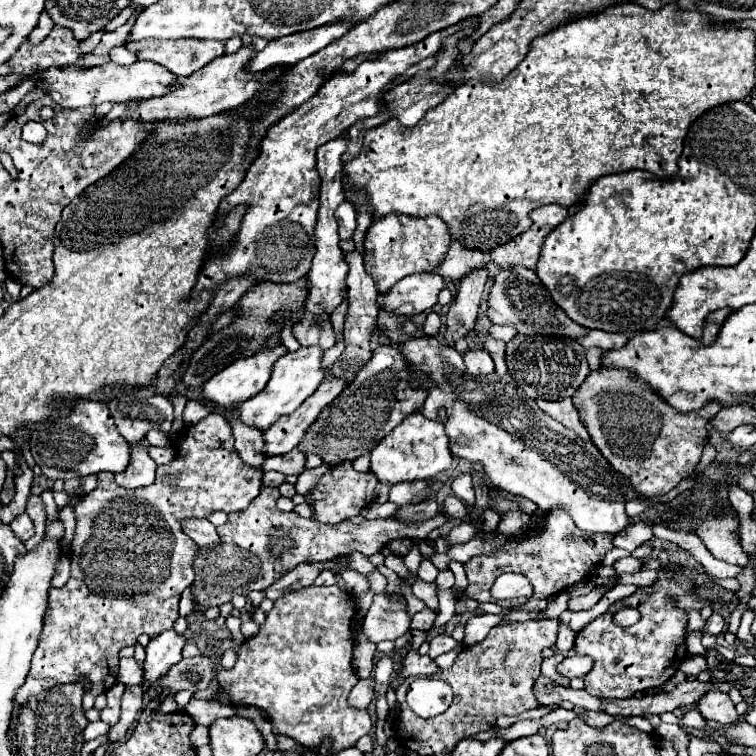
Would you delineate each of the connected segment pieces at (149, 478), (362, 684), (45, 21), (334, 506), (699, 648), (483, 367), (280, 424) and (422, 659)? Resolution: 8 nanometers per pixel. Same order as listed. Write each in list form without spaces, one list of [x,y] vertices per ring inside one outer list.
[[[135,445],[131,451],[129,467],[123,473],[115,475],[115,479],[119,487],[137,489],[137,487],[151,485],[155,481],[155,471],[157,471],[157,465],[147,453],[147,445]]]
[[[371,677],[359,681],[359,683],[353,687],[353,691],[349,693],[349,705],[355,707],[355,709],[367,709],[367,705],[369,705],[371,699],[373,699],[373,687],[375,687],[375,683],[373,683]]]
[[[41,11],[37,25],[35,25],[35,29],[31,31],[31,35],[29,35],[31,43],[41,43],[41,41],[49,35],[49,31],[51,31],[53,25],[55,25],[55,23],[53,23],[53,19],[49,17],[49,13],[47,13],[47,11]]]
[[[339,463],[331,473],[323,475],[319,485],[305,495],[306,502],[313,509],[313,517],[321,523],[339,523],[345,519],[351,519],[353,515],[359,515],[361,509],[369,507],[375,497],[375,485],[379,481],[373,473],[357,473],[351,463]]]
[[[689,631],[685,640],[687,651],[692,654],[703,655],[706,658],[709,651],[706,651],[705,647],[702,645],[701,639],[700,631]]]
[[[471,349],[465,353],[465,367],[471,375],[489,375],[495,371],[493,359],[485,349]]]
[[[325,379],[321,387],[303,401],[303,405],[299,405],[291,415],[281,417],[277,423],[273,423],[273,427],[263,433],[267,455],[285,455],[297,447],[317,415],[341,393],[343,387],[345,383],[339,379]]]
[[[409,651],[405,655],[405,669],[403,669],[403,677],[415,675],[415,677],[431,677],[439,671],[437,663],[429,657],[429,655],[419,655],[419,651]]]

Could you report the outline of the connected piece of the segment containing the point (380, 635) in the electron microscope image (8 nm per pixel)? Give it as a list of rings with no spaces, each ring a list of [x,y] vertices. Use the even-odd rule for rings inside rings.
[[[375,595],[363,619],[363,633],[371,643],[395,641],[410,630],[411,618],[405,613],[403,601],[389,601],[385,595]]]

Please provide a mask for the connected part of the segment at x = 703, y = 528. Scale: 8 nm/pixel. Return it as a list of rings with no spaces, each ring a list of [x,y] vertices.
[[[733,515],[707,517],[697,527],[697,535],[717,559],[745,567],[749,563],[749,559],[747,559],[747,553],[743,551],[743,547],[739,545],[735,529],[737,529],[737,521]]]

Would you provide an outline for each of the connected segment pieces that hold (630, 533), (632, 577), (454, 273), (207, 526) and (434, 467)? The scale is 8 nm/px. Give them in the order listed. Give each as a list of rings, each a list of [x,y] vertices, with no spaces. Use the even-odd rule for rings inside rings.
[[[637,521],[635,525],[631,525],[629,529],[625,529],[625,533],[619,533],[615,535],[613,539],[613,547],[621,547],[621,549],[627,549],[629,553],[635,551],[639,545],[643,545],[647,539],[653,537],[653,531],[651,531],[651,523],[645,523],[645,521]]]
[[[637,571],[637,573],[623,573],[619,575],[619,583],[633,583],[637,587],[651,585],[657,581],[657,571]]]
[[[451,243],[447,259],[441,263],[439,269],[435,269],[435,273],[459,283],[467,273],[475,269],[483,269],[483,267],[487,267],[487,263],[481,251],[463,251],[459,243]]]
[[[193,517],[193,519],[185,519],[185,521],[181,523],[181,527],[183,527],[183,531],[185,531],[195,543],[199,543],[201,547],[203,547],[203,545],[215,545],[215,543],[221,541],[215,525],[211,525],[207,519],[195,519],[195,517]]]
[[[415,411],[403,419],[377,447],[371,451],[371,471],[381,483],[395,485],[399,481],[431,479],[437,473],[449,469],[453,463],[453,453],[449,449],[449,437],[445,433],[445,413],[441,411],[437,419],[427,419],[421,411]]]

